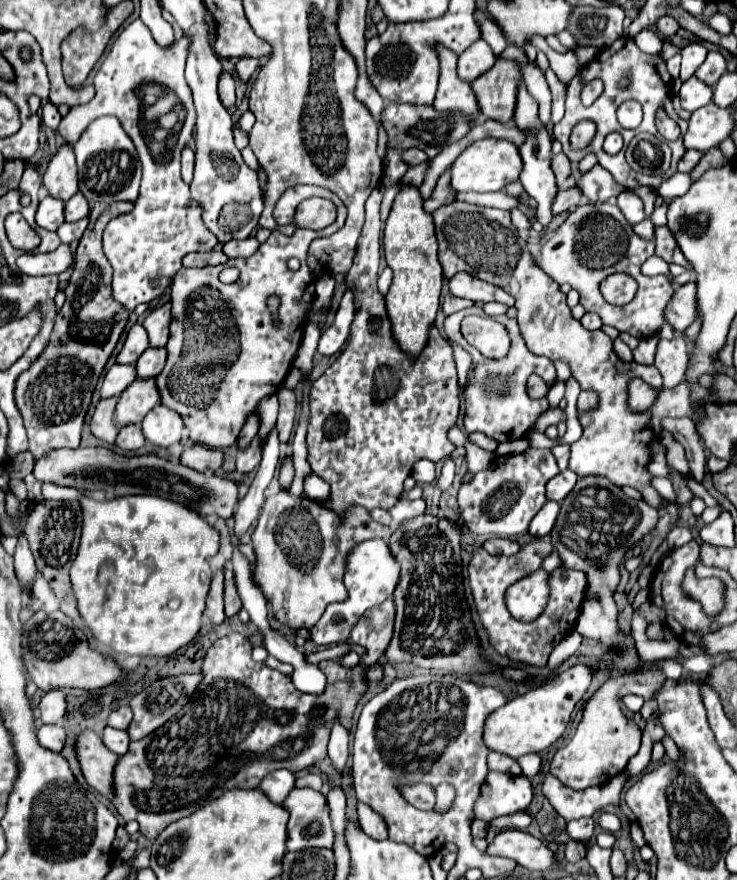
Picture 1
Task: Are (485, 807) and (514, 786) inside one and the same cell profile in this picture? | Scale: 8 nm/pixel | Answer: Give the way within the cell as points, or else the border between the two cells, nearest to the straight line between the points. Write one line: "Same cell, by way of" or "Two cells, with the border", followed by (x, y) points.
Same cell, by way of (501, 801)

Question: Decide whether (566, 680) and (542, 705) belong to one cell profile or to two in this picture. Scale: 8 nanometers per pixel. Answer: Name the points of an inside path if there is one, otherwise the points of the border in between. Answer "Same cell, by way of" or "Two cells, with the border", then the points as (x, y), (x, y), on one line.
Same cell, by way of (556, 694)

